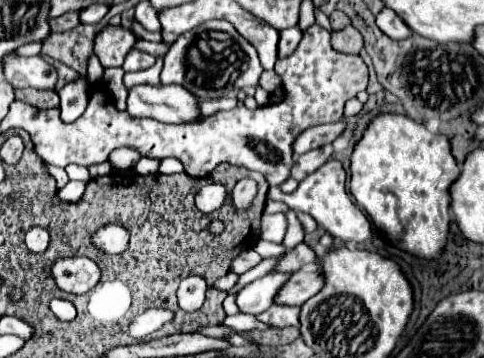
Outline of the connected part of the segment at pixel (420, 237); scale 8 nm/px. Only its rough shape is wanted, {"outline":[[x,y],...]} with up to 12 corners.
{"outline":[[378,114],[350,192],[402,250],[436,258],[460,170],[444,134]]}

